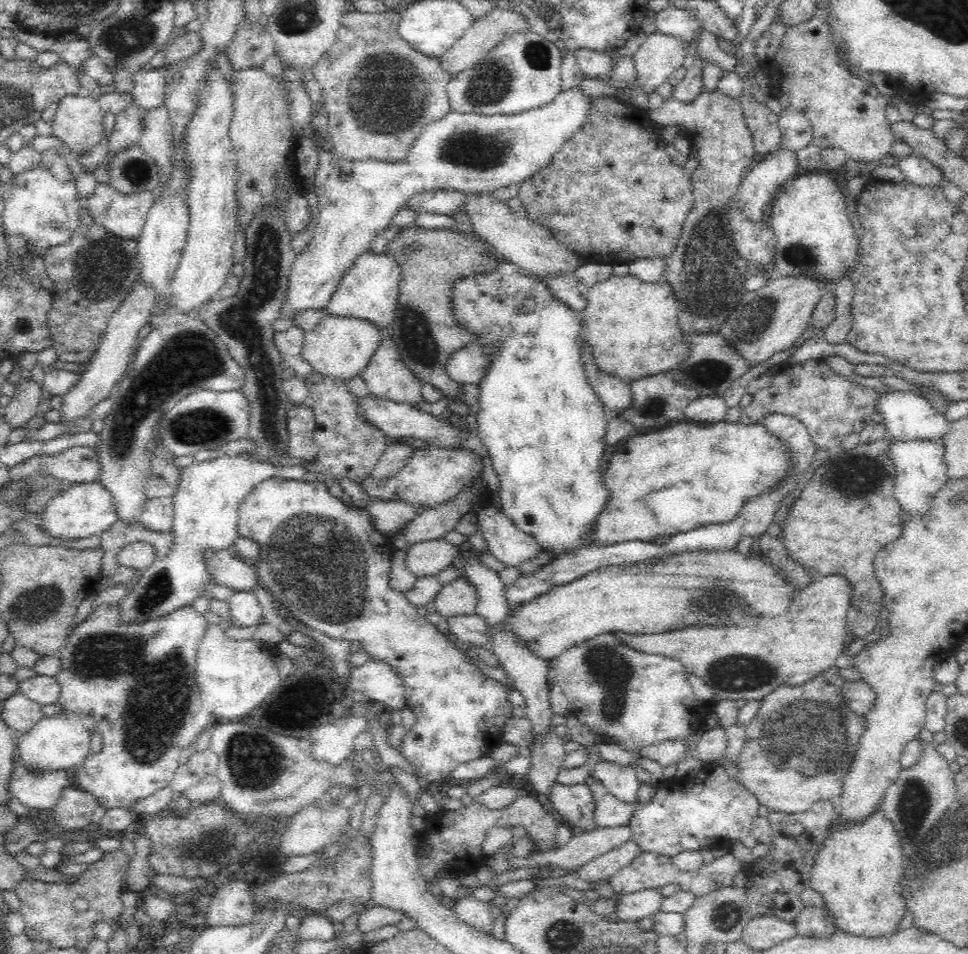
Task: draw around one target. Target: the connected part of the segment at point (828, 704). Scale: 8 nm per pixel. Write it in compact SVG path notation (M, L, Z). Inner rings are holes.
M834 665L832 668L826 670L826 672L815 676L812 680L806 681L804 684L793 685L784 683L778 685L778 688L775 688L772 692L769 692L760 699L760 708L757 711L756 716L745 727L746 743L738 762L739 772L741 773L739 782L758 800L760 806L763 805L775 812L788 812L789 814L794 814L794 812L808 812L808 810L812 808L812 804L815 804L818 800L835 801L835 799L840 796L842 793L843 781L850 773L855 757L857 756L859 745L861 744L863 733L867 728L866 716L854 713L852 708L850 708L850 705L846 704L846 697L844 697L844 693L842 693L842 686L844 686L846 682L846 678L840 674L840 668Z

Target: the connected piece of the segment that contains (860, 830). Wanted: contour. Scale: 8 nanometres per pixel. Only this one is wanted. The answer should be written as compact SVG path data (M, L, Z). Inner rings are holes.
M880 808L864 823L852 827L840 827L835 821L834 830L826 836L816 860L810 878L810 888L817 891L823 898L823 907L832 914L831 924L838 931L845 931L854 936L864 938L888 938L900 931L900 922L906 913L906 898L902 896L904 890L905 862L901 844L896 831L890 821L884 819Z

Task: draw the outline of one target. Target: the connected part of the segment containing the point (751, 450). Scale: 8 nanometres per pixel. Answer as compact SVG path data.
M679 420L678 422L671 423L665 429L658 432L649 433L645 435L634 434L627 439L613 455L611 460L605 464L604 468L604 481L610 489L610 496L606 502L606 508L598 520L596 520L595 538L592 541L593 545L607 545L617 542L624 542L628 540L642 540L654 542L658 537L672 538L676 534L689 532L702 526L709 526L712 524L728 524L732 520L736 520L742 512L742 508L748 503L748 500L754 496L762 496L768 492L778 490L778 486L782 482L788 480L788 476L796 470L796 457L792 453L792 449L788 449L788 445L776 435L772 433L764 423L742 424L740 420L724 420L711 425L708 424L695 424L689 420Z

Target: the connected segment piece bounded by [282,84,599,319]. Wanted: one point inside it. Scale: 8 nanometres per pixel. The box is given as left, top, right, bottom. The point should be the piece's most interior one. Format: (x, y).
(353, 201)

